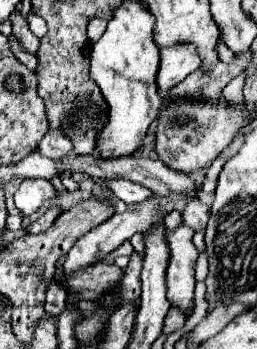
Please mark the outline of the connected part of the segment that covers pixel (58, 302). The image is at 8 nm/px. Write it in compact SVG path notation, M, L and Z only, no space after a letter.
M51 282L49 290L47 290L45 310L47 310L51 316L59 316L59 314L65 310L65 296L67 296L67 292L65 292L57 282Z

